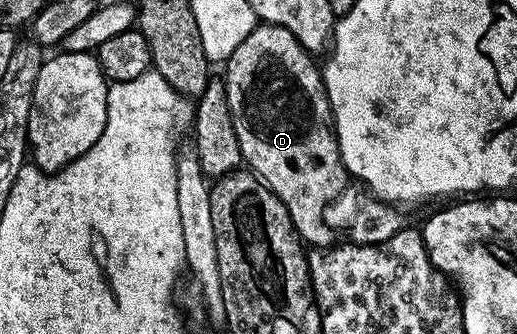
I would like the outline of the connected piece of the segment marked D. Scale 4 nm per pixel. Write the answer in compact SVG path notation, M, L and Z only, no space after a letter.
M261 22L234 49L226 62L228 72L223 72L222 78L228 91L230 113L234 117L243 162L284 202L301 240L313 248L327 249L333 246L334 239L331 225L324 220L324 210L343 193L346 172L340 159L332 106L328 103L322 71L312 59L315 58L300 44L298 37L290 33L290 29Z

